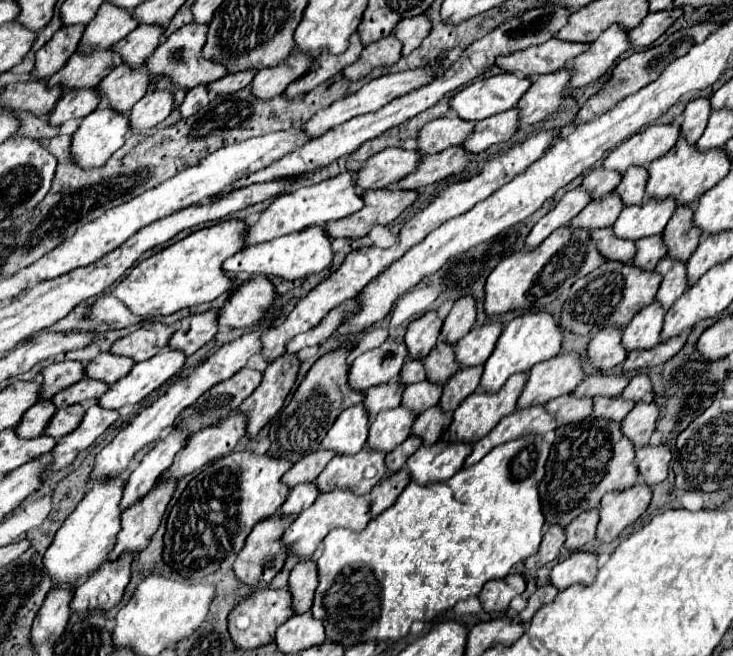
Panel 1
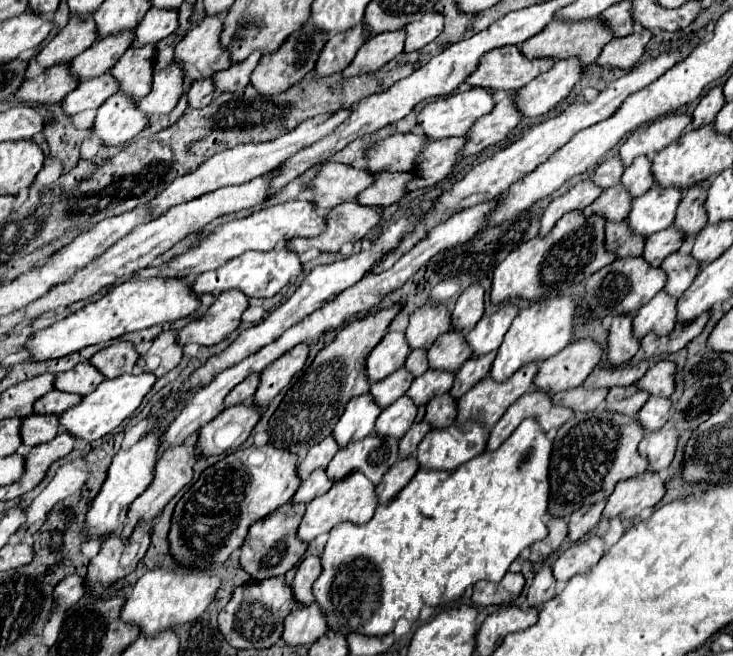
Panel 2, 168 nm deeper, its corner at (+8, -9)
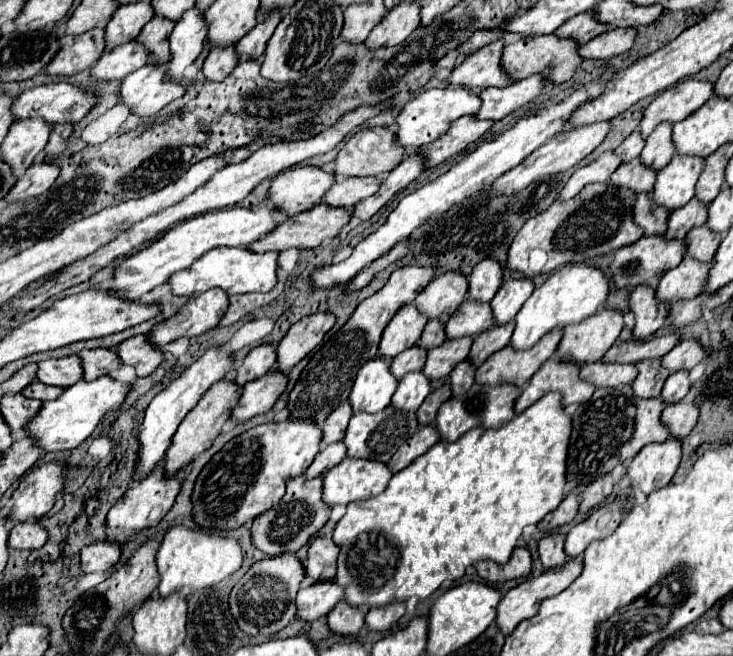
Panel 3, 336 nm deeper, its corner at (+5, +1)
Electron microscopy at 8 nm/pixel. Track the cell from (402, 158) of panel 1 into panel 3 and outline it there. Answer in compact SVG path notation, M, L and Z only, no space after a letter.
M304 166L280 172L270 186L270 198L288 216L306 212L322 202L324 194L336 182L332 170L320 166Z

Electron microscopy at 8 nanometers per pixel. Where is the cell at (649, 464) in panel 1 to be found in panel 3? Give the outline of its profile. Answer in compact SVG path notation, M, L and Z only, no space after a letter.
M692 402L670 404L662 412L662 424L668 428L670 436L676 440L684 440L692 432L696 420L698 420L698 408Z

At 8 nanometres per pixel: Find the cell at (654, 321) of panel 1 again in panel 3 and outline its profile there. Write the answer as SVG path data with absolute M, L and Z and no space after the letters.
M684 258L676 268L668 270L658 288L656 300L660 304L672 304L678 300L690 300L698 296L698 288L702 288L702 280L706 280L706 272L710 264L700 264L694 258Z

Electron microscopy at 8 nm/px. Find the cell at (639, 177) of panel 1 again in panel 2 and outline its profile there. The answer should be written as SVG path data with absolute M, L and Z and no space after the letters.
M647 156L635 158L633 164L625 168L621 176L621 184L631 192L633 198L645 194L655 184L655 180L651 178L651 158Z

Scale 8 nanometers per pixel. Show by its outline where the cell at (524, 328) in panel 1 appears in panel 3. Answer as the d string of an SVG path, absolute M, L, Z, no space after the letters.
M584 264L564 266L556 270L540 288L536 288L530 294L530 298L524 302L524 306L516 314L516 330L512 334L510 346L514 350L528 350L554 328L580 324L604 304L606 296L608 296L608 278L602 270L588 268Z

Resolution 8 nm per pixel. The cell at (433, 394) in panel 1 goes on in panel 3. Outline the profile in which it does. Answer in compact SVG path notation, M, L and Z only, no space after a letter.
M446 340L442 346L428 352L426 364L422 368L424 376L432 380L446 378L470 352L472 340Z

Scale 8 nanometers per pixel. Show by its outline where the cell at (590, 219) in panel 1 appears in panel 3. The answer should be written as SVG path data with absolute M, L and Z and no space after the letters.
M636 158L628 164L620 164L608 182L616 188L626 188L632 190L634 194L642 194L650 192L650 188L654 186L654 176L656 172L642 166L642 162Z

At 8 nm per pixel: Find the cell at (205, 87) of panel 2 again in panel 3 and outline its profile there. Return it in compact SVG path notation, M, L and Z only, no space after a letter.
M234 46L212 48L204 60L202 74L210 82L222 82L238 66L238 56L234 56Z

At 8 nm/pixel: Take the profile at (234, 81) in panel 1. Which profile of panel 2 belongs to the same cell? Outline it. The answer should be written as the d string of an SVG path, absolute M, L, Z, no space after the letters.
M259 50L257 52L251 52L243 62L237 62L231 68L221 70L219 74L215 74L213 78L215 78L217 90L219 92L237 92L237 90L243 90L249 84L251 72L257 66L259 58L261 58Z

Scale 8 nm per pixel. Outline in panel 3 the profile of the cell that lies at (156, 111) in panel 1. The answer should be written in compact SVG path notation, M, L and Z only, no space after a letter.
M190 8L174 26L170 36L170 62L166 64L166 82L180 82L184 70L202 52L206 40L204 16Z

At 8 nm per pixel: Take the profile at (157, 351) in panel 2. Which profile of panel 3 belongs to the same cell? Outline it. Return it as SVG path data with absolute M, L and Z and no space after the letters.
M148 334L124 340L118 346L118 356L124 364L132 364L138 376L152 374L164 362L164 354L150 342Z

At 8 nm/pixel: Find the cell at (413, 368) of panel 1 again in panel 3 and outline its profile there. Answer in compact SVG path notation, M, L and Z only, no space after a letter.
M430 320L430 322L426 324L422 336L420 336L418 346L424 348L424 350L432 350L432 348L436 348L438 344L442 344L444 340L446 340L444 326L442 326L440 322L436 322L436 320Z

